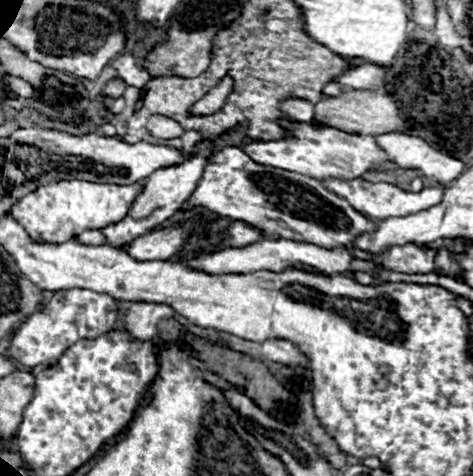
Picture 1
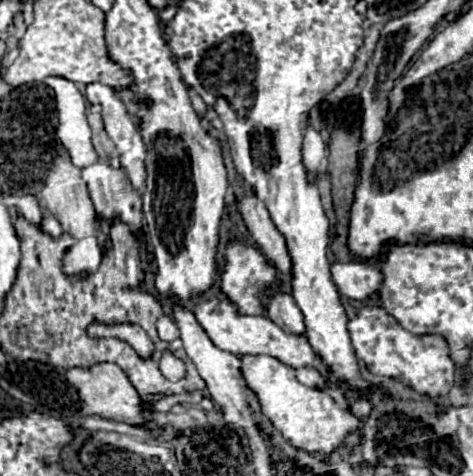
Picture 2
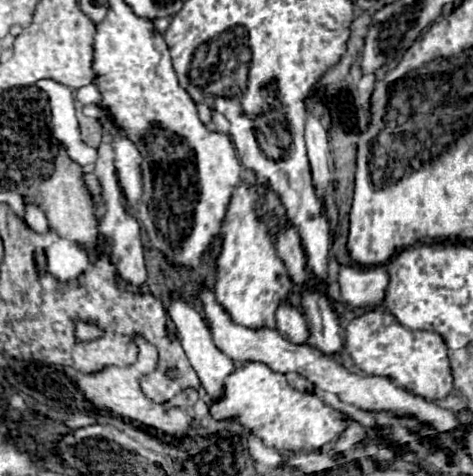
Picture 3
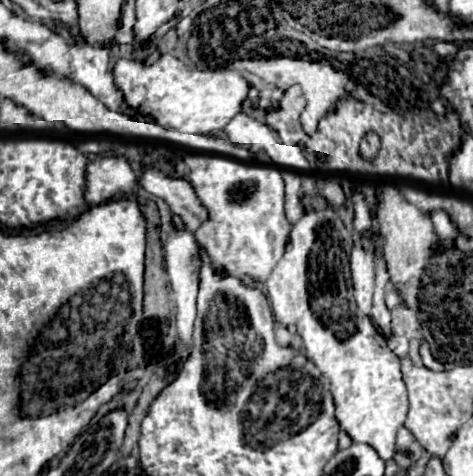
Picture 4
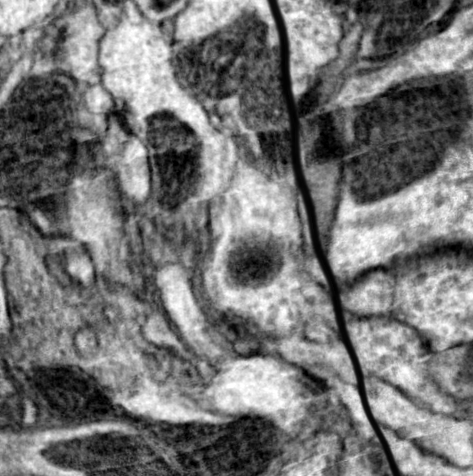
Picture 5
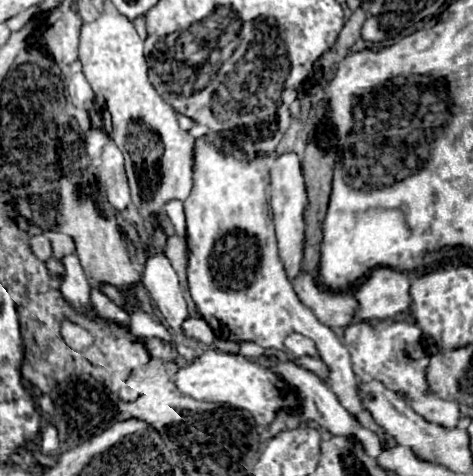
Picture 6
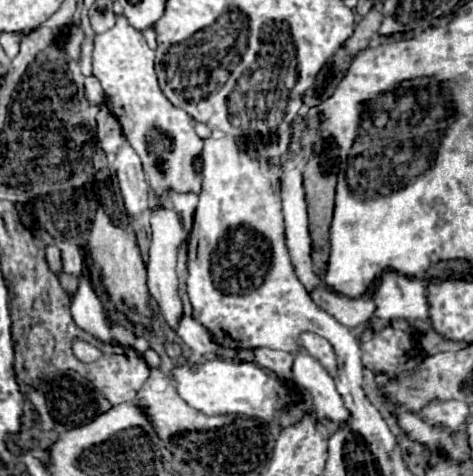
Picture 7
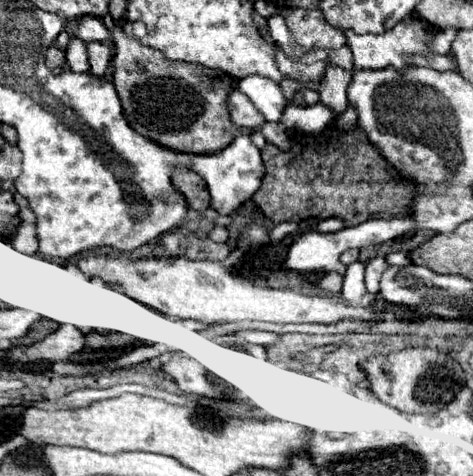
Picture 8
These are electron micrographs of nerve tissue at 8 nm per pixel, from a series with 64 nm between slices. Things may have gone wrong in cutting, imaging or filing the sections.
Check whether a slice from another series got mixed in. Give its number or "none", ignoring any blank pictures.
8

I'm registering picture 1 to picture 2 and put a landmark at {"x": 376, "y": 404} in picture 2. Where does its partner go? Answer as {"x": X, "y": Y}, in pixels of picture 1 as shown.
{"x": 29, "y": 279}

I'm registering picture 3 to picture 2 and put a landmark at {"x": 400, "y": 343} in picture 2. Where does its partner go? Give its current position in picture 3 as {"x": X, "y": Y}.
{"x": 399, "y": 342}

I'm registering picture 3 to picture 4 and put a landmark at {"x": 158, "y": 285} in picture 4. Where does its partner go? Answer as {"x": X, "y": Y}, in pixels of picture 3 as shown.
{"x": 339, "y": 170}

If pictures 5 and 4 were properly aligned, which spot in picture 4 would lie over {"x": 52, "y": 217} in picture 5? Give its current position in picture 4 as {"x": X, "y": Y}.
{"x": 435, "y": 232}

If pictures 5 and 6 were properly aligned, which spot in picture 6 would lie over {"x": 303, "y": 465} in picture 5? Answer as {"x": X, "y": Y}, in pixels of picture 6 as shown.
{"x": 281, "y": 467}

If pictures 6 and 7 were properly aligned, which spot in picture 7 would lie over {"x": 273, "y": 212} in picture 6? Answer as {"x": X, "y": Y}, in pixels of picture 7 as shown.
{"x": 284, "y": 218}

